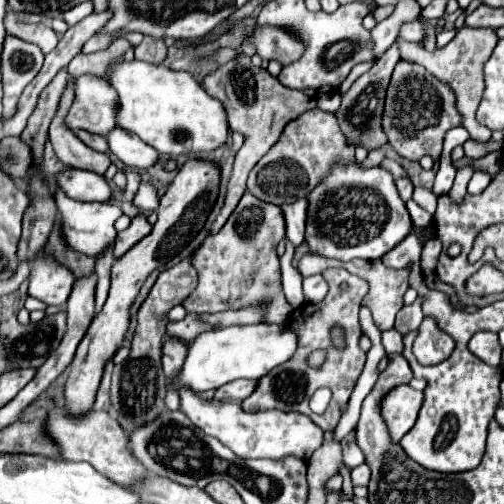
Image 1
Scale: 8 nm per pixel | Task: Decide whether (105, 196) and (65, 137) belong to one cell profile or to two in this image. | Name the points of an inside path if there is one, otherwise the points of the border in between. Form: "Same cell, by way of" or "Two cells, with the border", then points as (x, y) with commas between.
Two cells, with the border (66, 169), (76, 168), (77, 170), (88, 170), (91, 172), (96, 172), (97, 174), (104, 175)

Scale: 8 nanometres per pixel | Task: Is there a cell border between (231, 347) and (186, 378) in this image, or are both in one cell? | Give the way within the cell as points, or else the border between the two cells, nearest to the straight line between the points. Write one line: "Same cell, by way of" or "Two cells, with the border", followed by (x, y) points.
Same cell, by way of (209, 367)

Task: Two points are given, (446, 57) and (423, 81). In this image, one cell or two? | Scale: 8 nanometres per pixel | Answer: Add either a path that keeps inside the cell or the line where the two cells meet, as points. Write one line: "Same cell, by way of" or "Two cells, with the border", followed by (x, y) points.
Two cells, with the border (400, 59), (420, 64), (425, 70), (428, 70), (435, 76), (437, 80), (440, 80), (443, 84), (448, 84), (449, 88), (454, 92), (457, 110)

